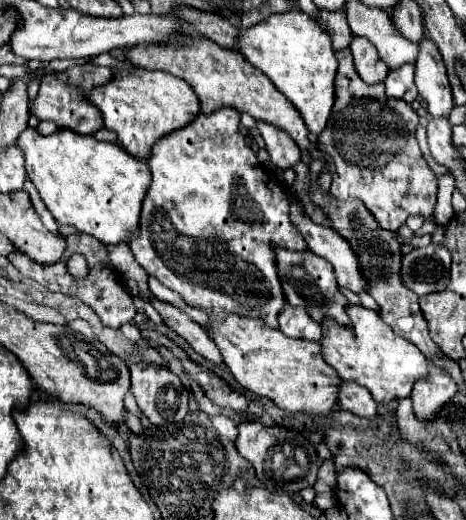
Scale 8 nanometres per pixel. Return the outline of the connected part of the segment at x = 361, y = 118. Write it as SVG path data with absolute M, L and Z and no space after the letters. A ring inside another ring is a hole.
M339 50L335 52L339 60L339 70L335 78L335 106L331 112L331 118L327 122L327 128L319 134L317 148L321 152L327 152L335 160L335 174L331 182L331 194L333 198L347 202L347 200L361 200L367 210L375 216L377 224L385 230L397 230L405 224L405 218L409 216L421 216L425 220L433 218L435 204L437 204L437 176L429 168L419 144L415 142L415 128L417 128L417 112L405 104L403 100L393 100L385 94L383 84L365 84L353 66L351 50Z

